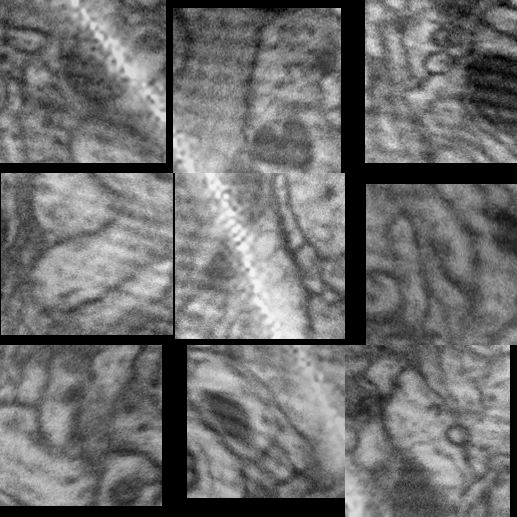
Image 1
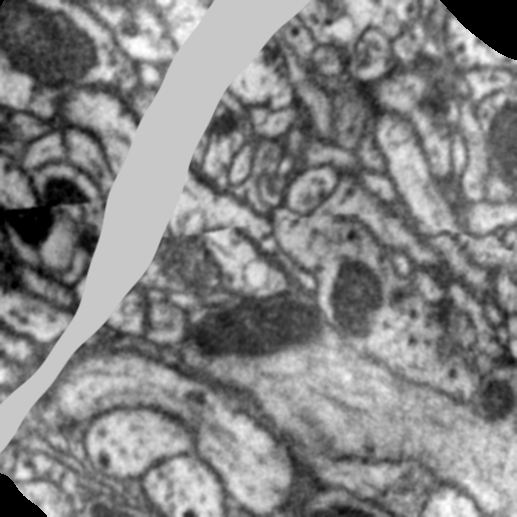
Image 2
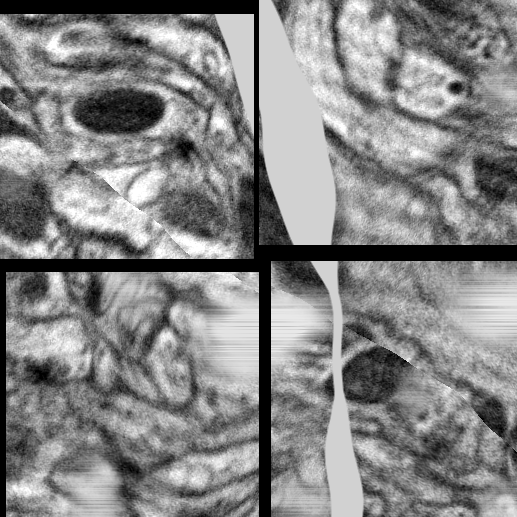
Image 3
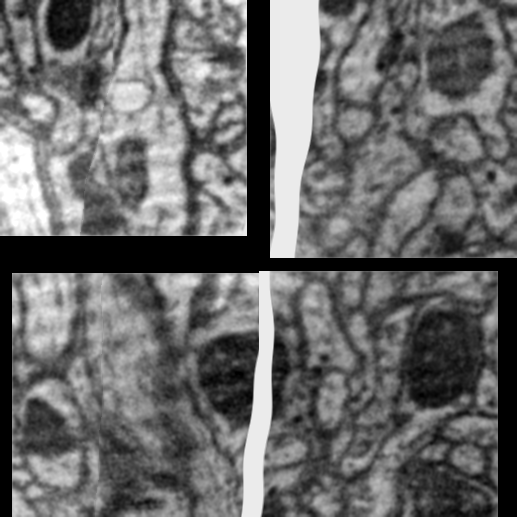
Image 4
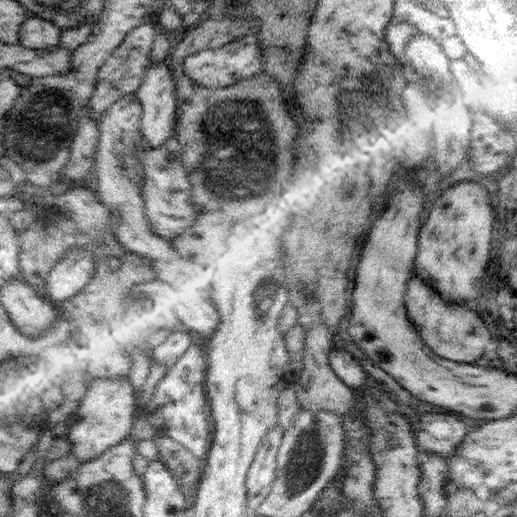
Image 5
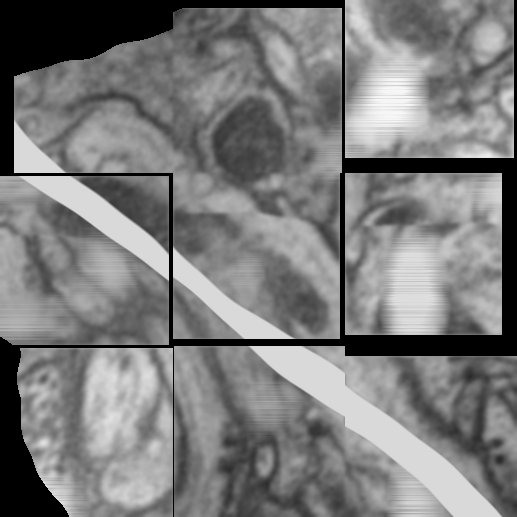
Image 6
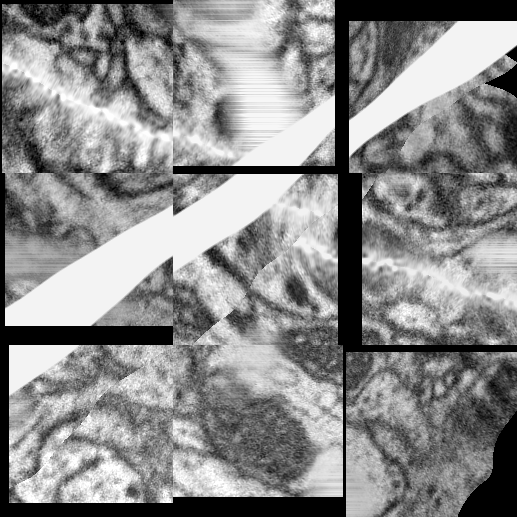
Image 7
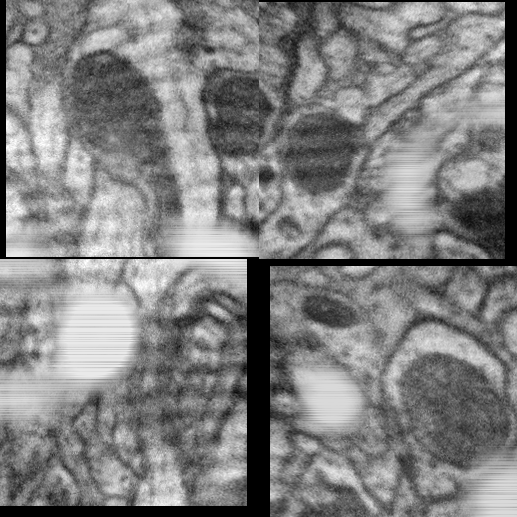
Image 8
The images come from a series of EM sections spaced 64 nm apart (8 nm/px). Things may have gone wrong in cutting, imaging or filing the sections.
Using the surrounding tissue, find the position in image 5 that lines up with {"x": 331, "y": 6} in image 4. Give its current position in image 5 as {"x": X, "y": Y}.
{"x": 124, "y": 492}

